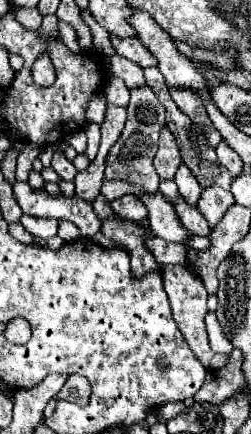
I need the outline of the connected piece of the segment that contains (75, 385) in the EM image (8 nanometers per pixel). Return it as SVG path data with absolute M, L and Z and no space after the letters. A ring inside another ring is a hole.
M72 374L72 376L68 376L68 380L62 386L60 394L56 394L48 402L48 406L44 410L44 416L50 418L54 414L58 400L70 400L70 402L74 402L78 406L86 406L88 404L88 398L90 398L90 384L88 384L88 380L82 378L82 376L78 376L78 374Z

